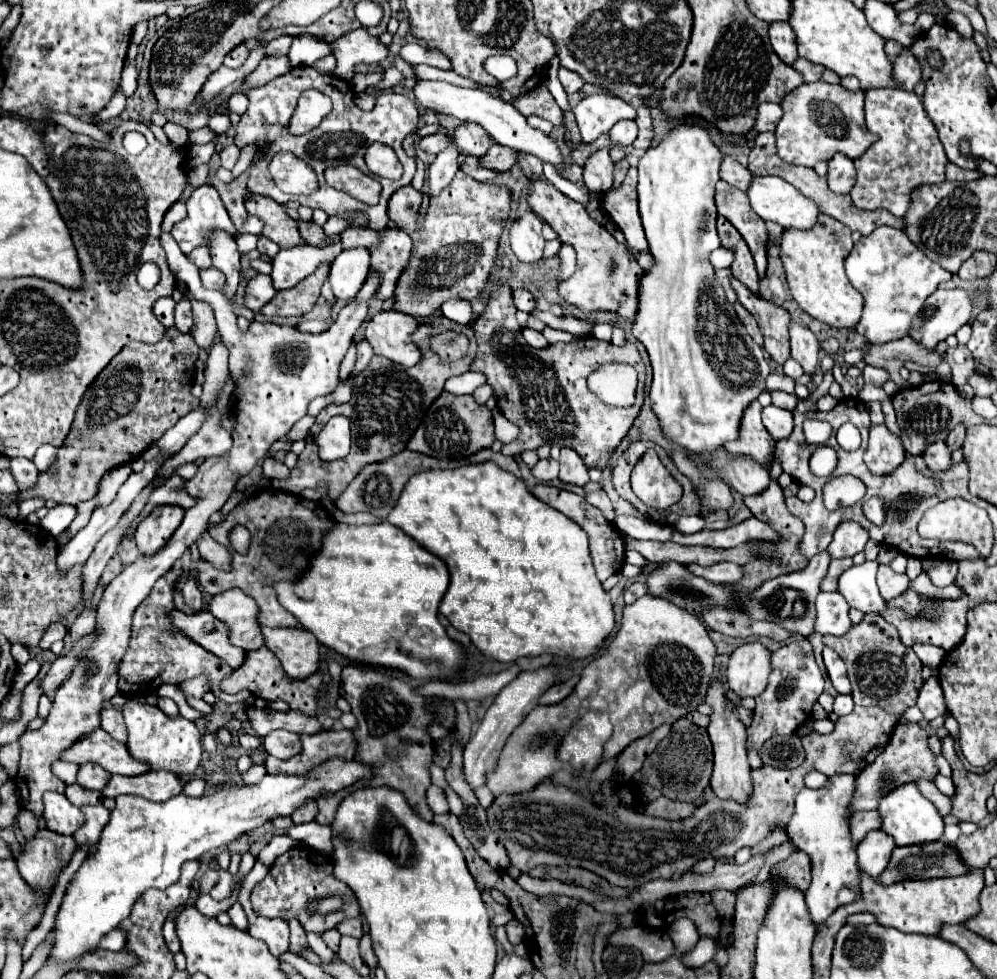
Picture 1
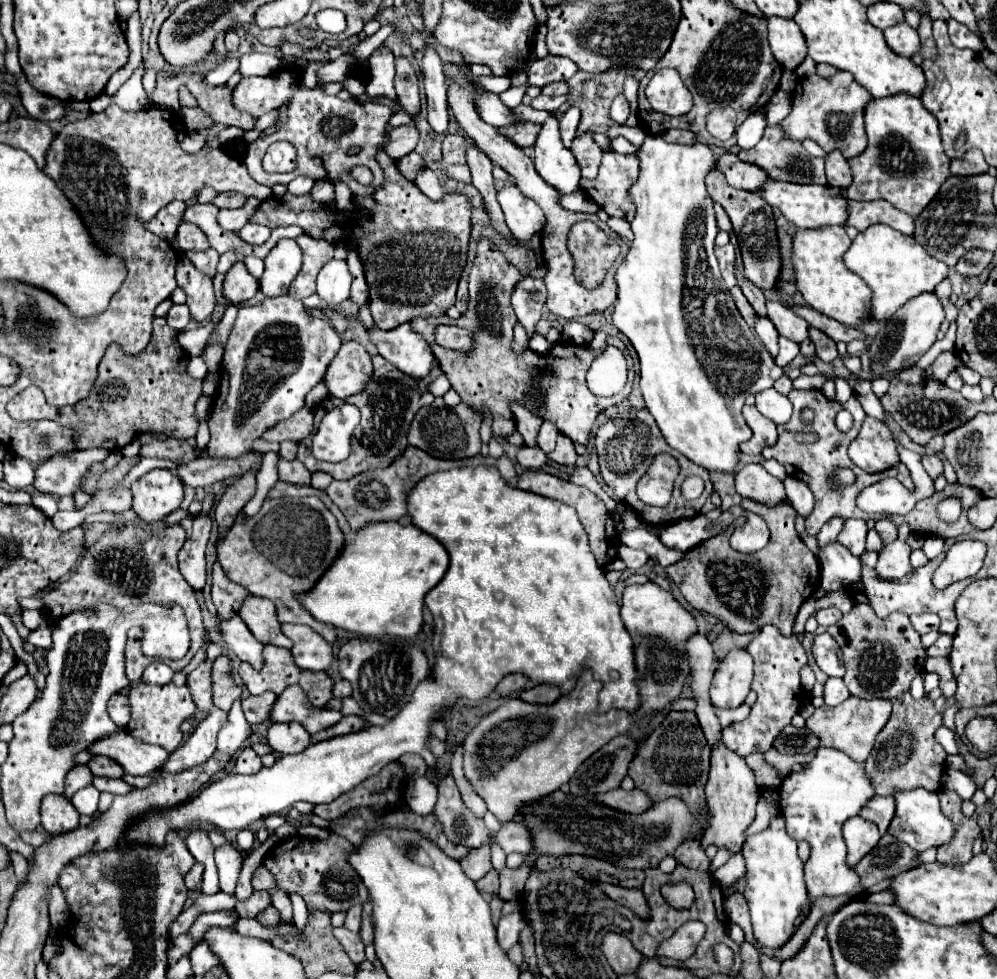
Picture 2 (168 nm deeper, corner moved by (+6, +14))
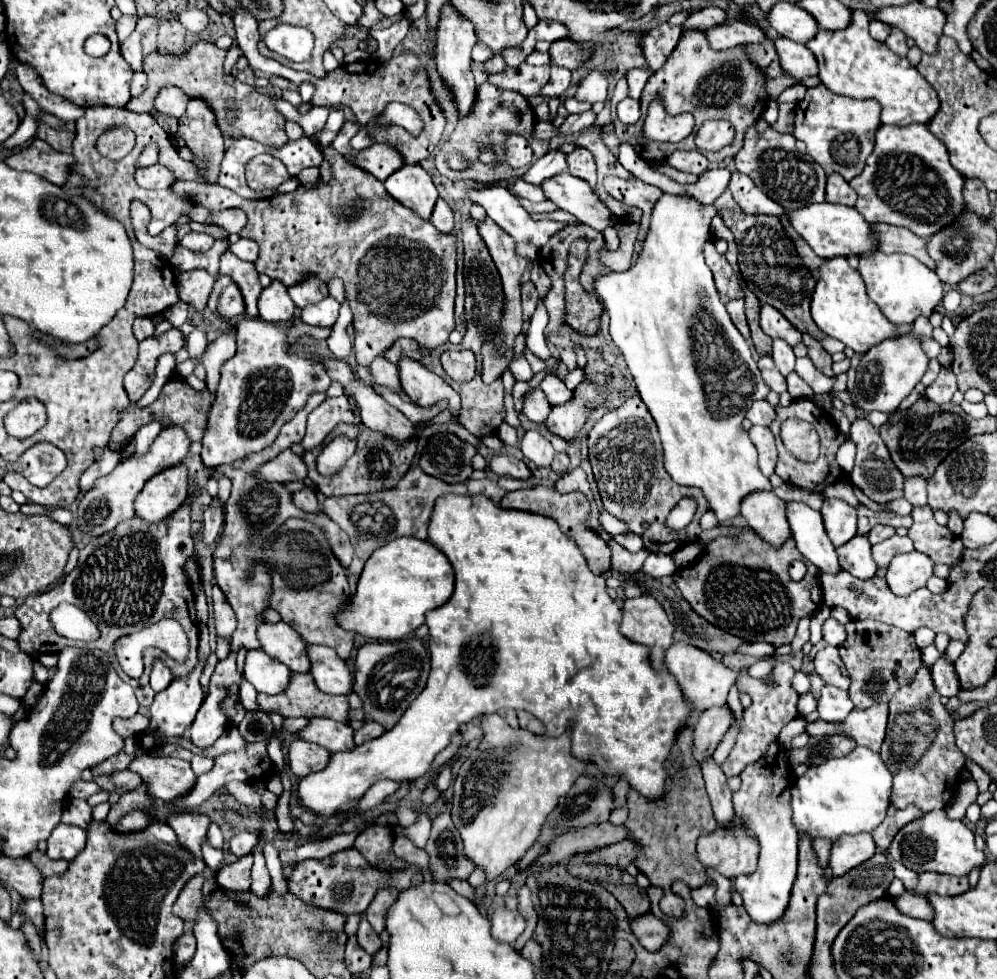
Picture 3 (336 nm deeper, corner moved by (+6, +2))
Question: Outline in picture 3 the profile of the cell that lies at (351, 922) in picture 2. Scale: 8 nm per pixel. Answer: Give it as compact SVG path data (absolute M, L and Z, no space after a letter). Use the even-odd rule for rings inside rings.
M362 914L360 930L358 930L358 944L360 944L370 956L374 956L374 954L382 948L382 940L380 940L380 936L372 930L372 926L368 924L368 920L366 920L364 914Z

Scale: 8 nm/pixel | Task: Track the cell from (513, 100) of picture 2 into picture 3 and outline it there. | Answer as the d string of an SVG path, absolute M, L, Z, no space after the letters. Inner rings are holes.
M552 66L550 80L542 88L542 94L544 96L562 96L562 94L566 94L568 88L570 88L570 70L560 68L560 66Z

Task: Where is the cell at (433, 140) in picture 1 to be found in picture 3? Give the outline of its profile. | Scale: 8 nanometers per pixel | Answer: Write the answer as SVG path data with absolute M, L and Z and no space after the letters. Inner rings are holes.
M372 144L366 150L360 150L354 154L354 166L360 170L366 170L378 180L386 180L392 172L396 172L404 162L400 160L400 154L392 146L384 144Z

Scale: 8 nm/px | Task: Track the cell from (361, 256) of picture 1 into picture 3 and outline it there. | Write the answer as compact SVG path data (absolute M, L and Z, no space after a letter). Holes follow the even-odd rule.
M328 296L318 304L302 308L302 322L308 326L332 328L338 318L338 310L340 310L340 304L332 296Z

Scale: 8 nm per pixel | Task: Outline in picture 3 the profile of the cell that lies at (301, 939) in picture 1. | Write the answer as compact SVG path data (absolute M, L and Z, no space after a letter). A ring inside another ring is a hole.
M256 844L252 850L254 856L254 866L252 866L252 892L256 896L266 896L270 892L270 874L262 856L262 846Z

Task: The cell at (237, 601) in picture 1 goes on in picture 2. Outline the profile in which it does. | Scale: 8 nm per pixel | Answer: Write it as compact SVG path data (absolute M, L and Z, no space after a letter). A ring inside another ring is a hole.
M252 594L242 602L238 616L244 620L244 624L250 628L250 632L258 642L290 648L292 642L280 632L280 622L276 620L276 608L270 600Z

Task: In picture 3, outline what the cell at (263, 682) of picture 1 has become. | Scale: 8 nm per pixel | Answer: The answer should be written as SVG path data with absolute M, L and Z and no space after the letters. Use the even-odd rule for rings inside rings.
M292 674L288 692L268 696L258 694L258 704L266 712L278 712L284 718L330 718L336 722L348 722L348 698L332 696L316 688L310 674Z

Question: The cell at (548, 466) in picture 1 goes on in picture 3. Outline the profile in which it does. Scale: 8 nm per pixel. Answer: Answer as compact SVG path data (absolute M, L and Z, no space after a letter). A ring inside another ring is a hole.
M494 454L488 462L488 468L496 476L508 476L508 478L520 478L520 480L526 480L532 476L532 472L528 470L524 462L520 462L514 456L504 456L504 454Z

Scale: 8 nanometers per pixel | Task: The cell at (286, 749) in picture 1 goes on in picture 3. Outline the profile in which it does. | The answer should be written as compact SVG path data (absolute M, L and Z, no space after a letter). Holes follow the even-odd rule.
M296 740L288 748L290 770L298 776L308 776L324 770L324 766L328 766L328 760L330 760L330 752L312 742Z

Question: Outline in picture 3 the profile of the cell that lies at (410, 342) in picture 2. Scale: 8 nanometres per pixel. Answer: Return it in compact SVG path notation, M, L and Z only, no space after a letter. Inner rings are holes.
M402 358L398 364L400 370L400 382L404 392L410 396L410 400L418 406L432 408L440 400L446 400L446 410L452 414L454 422L458 420L460 412L460 396L434 372L428 372L420 362L414 362L410 358Z

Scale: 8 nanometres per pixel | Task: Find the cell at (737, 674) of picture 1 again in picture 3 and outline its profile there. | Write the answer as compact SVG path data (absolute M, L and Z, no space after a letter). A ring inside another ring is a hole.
M718 706L718 708L708 708L700 714L698 722L692 726L692 756L698 766L702 766L708 756L714 754L716 746L728 732L732 722L732 714L728 706Z

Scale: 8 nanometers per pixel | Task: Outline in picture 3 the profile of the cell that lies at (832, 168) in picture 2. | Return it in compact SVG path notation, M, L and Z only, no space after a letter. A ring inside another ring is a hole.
M832 174L828 178L828 186L826 186L826 202L842 204L842 206L854 206L856 204L856 192L850 188L850 184L842 176Z

